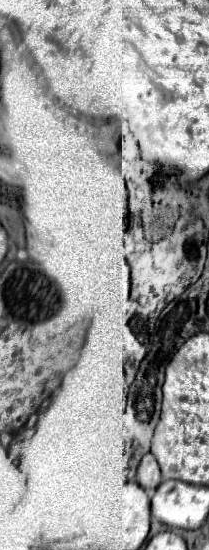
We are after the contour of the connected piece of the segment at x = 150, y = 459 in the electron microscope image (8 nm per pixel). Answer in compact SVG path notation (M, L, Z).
M151 453L143 455L139 469L137 469L137 481L147 493L153 493L157 489L157 485L161 483L161 471L159 471L159 465Z

